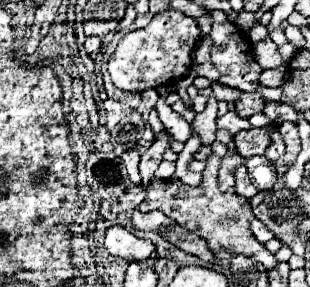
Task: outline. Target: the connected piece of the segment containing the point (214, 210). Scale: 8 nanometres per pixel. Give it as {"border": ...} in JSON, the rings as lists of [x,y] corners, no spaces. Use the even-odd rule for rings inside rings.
{"border":[[[154,178],[146,190],[146,198],[138,206],[142,212],[150,210],[162,210],[166,216],[174,218],[182,228],[202,236],[208,242],[208,248],[212,254],[220,260],[230,260],[234,254],[244,254],[260,262],[267,271],[273,269],[278,261],[273,254],[270,254],[252,234],[250,222],[255,218],[249,200],[238,195],[234,189],[228,192],[218,190],[218,180],[216,186],[208,182],[208,186],[186,186],[178,180],[158,180]]]}

